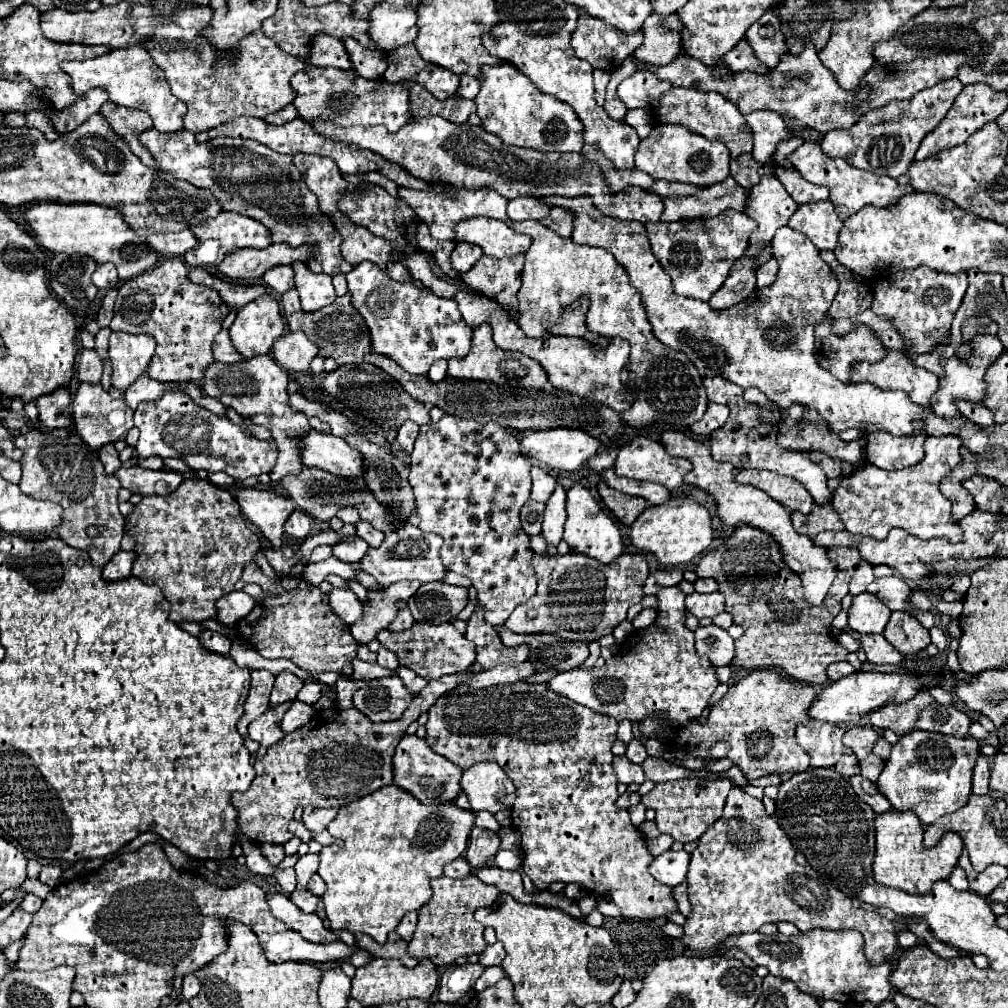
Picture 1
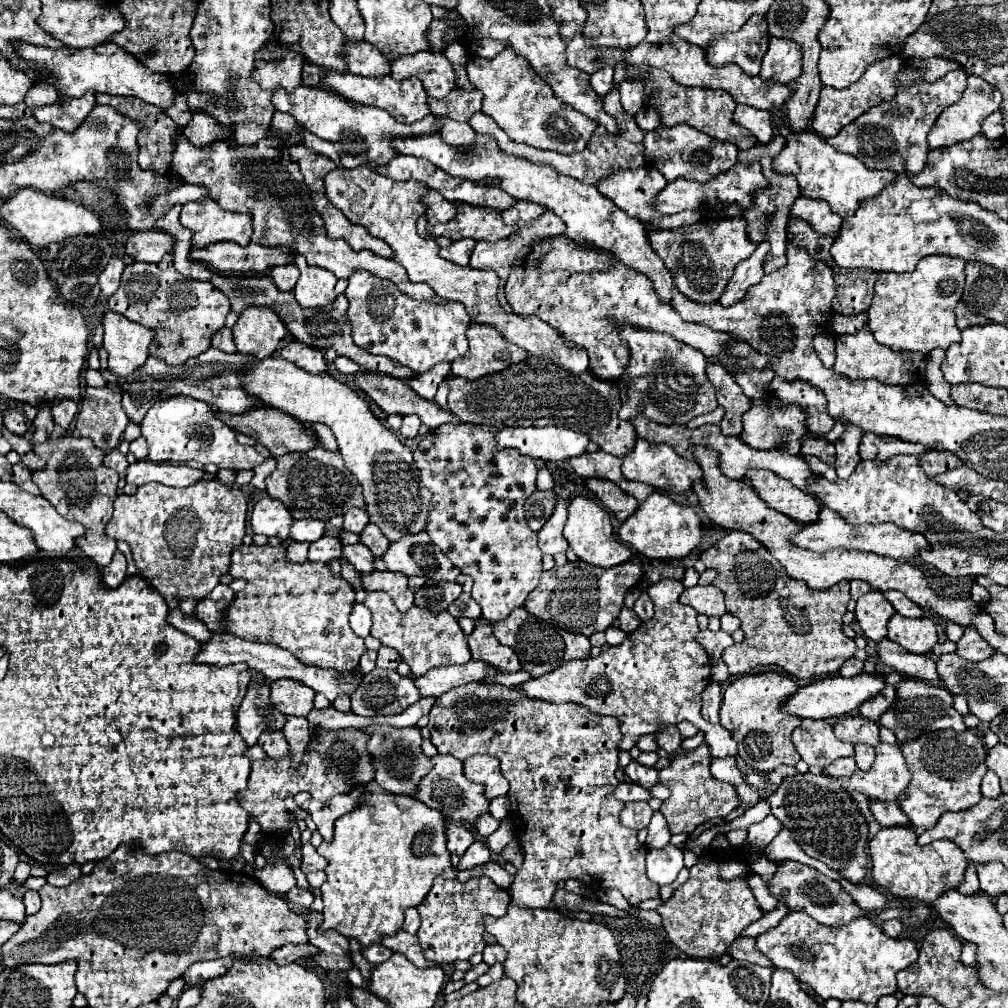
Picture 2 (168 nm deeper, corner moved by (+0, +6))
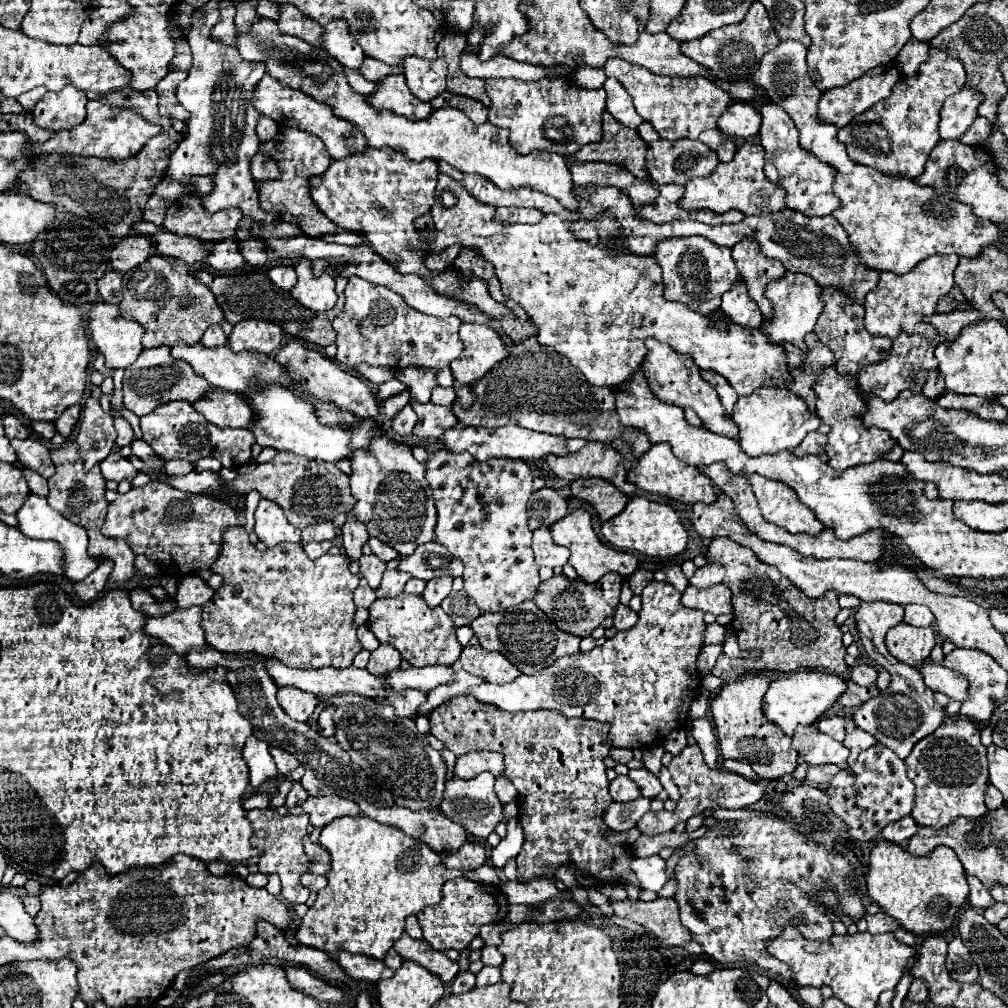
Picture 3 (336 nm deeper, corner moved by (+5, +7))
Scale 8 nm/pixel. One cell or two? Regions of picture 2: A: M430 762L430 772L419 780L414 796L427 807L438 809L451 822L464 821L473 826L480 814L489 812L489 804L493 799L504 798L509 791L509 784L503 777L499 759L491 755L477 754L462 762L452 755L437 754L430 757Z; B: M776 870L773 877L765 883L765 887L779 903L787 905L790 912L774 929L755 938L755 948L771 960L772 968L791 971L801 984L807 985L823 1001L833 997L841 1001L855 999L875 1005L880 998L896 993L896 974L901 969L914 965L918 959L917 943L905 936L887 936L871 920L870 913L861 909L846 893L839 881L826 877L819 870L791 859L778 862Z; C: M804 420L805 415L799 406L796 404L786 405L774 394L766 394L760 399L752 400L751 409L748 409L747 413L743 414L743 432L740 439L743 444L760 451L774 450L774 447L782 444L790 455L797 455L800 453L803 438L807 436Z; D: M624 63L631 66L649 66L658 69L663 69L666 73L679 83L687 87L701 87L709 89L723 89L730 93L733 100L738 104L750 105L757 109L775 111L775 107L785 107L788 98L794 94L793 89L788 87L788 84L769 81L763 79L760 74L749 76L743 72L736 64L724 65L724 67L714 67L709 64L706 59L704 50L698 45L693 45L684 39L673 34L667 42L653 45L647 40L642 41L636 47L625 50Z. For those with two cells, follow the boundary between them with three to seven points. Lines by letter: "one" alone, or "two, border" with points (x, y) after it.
A: two, border (462, 762), (463, 773), (472, 782), (477, 782), (483, 787), (484, 796), (489, 802)
B: two, border (790, 912), (806, 912), (814, 920), (827, 926), (839, 926), (859, 916), (869, 917)
C: one
D: one

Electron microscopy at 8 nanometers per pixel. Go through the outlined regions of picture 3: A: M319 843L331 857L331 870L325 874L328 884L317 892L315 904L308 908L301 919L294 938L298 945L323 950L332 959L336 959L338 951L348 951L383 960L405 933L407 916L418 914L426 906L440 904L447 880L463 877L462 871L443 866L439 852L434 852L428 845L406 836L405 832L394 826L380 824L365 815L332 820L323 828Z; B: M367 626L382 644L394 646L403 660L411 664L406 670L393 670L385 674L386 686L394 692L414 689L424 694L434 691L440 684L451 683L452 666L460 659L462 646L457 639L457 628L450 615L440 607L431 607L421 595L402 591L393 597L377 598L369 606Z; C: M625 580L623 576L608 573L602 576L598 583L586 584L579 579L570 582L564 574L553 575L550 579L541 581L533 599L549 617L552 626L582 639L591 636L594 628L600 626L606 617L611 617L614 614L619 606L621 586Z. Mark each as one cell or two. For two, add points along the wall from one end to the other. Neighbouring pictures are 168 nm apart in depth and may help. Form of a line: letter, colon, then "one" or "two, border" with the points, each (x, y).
A: one
B: two, border (411, 666), (421, 667), (430, 664), (451, 666)
C: one

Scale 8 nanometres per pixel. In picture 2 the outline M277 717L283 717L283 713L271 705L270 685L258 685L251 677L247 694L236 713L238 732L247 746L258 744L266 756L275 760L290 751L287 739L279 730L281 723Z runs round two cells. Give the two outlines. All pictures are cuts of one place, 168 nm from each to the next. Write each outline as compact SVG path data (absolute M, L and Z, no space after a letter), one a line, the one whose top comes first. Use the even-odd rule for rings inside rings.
M251 677L247 694L236 713L238 732L247 746L258 744L259 736L266 730L279 729L281 723L277 717L283 717L283 713L271 705L270 685L258 685Z
M279 729L266 730L266 732L261 733L258 745L265 751L266 756L272 757L275 760L286 756L288 751L290 751L289 743Z

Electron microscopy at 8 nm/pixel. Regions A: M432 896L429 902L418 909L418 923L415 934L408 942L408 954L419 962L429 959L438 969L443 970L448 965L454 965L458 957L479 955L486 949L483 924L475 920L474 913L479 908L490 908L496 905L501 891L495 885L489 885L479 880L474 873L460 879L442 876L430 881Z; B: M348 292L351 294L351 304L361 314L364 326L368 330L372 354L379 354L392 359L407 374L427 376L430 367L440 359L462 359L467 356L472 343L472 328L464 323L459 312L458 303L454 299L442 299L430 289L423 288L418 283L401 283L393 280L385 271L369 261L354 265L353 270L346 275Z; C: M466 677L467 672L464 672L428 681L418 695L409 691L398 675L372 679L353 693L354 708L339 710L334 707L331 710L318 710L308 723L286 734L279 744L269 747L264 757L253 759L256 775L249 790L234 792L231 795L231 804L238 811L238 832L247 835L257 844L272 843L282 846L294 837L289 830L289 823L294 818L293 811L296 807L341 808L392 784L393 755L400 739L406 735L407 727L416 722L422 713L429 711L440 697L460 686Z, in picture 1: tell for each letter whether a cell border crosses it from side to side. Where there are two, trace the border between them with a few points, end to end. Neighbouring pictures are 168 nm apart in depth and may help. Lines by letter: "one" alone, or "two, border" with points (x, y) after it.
A: one
B: one
C: two, border (416, 695), (402, 714), (390, 721), (373, 722), (358, 709), (354, 709)

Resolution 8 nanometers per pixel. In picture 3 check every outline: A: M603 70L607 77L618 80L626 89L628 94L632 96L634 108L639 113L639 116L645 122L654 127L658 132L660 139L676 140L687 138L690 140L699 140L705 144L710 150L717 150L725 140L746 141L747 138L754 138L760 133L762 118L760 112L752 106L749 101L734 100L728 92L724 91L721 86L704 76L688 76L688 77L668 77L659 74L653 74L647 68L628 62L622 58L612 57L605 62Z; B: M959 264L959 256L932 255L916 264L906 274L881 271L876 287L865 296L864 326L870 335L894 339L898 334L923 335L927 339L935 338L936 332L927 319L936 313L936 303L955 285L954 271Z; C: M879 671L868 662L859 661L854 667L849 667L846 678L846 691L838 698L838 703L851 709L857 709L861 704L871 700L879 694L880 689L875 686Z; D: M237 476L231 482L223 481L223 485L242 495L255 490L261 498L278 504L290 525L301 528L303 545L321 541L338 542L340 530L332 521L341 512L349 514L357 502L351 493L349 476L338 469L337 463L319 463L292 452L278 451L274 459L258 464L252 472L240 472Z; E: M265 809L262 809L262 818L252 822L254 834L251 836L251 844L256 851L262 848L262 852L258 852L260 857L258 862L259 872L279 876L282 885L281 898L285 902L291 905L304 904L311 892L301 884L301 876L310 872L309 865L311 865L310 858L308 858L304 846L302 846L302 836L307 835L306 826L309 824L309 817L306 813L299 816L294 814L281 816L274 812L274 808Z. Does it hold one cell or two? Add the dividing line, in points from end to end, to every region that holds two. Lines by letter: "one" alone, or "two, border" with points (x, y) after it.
A: two, border (733, 99), (716, 121), (717, 127), (729, 138)
B: one
C: two, border (847, 678), (862, 686), (874, 685)
D: two, border (331, 521), (321, 521), (301, 529)
E: one

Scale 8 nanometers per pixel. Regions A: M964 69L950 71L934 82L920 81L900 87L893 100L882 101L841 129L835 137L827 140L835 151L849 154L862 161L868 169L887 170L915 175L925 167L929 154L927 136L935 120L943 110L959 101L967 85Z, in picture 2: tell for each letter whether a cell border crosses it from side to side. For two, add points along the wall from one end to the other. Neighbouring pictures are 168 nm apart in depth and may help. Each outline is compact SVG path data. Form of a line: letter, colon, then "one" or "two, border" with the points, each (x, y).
A: one

